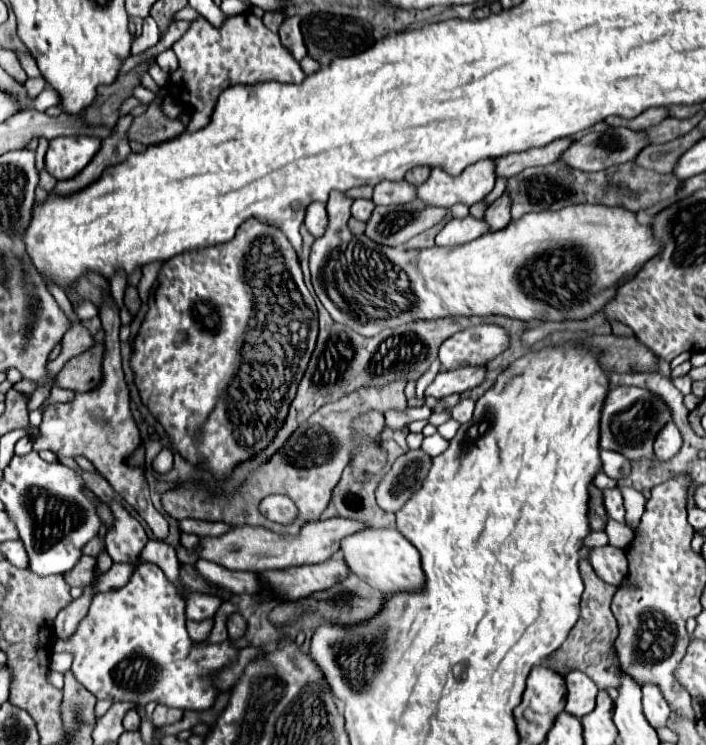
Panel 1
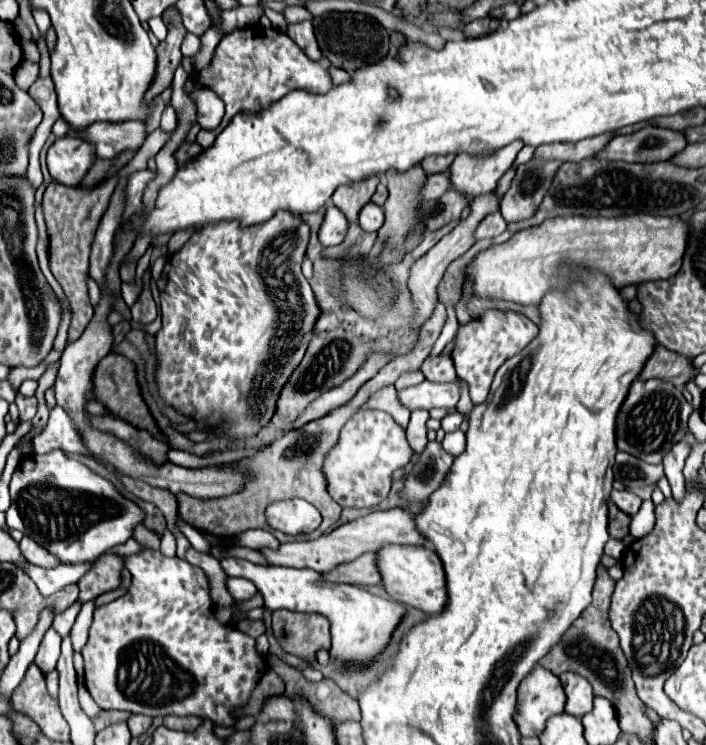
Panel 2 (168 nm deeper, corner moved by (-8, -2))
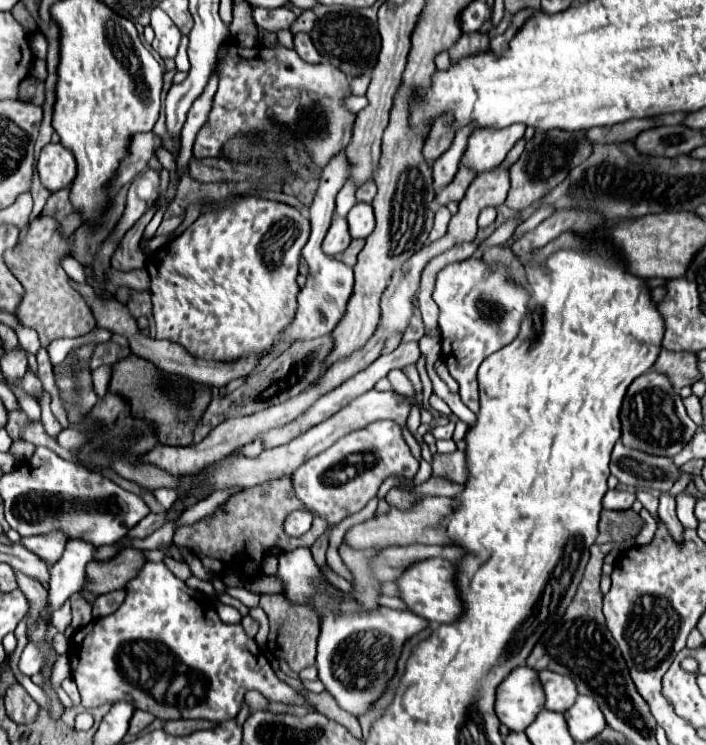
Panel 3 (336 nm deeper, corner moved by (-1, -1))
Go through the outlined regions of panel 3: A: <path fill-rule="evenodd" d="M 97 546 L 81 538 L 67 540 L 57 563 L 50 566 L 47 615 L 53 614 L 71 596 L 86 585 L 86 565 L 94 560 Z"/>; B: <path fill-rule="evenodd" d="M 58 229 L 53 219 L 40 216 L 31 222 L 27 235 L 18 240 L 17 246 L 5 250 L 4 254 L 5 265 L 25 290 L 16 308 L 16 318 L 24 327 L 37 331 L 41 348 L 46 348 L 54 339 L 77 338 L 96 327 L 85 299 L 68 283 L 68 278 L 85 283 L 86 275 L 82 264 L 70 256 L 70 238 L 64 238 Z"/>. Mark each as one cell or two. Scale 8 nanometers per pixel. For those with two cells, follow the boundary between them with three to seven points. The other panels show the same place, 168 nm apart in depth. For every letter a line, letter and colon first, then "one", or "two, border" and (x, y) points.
A: one
B: two, border (69, 256), (63, 256), (59, 261), (60, 266), (68, 277)

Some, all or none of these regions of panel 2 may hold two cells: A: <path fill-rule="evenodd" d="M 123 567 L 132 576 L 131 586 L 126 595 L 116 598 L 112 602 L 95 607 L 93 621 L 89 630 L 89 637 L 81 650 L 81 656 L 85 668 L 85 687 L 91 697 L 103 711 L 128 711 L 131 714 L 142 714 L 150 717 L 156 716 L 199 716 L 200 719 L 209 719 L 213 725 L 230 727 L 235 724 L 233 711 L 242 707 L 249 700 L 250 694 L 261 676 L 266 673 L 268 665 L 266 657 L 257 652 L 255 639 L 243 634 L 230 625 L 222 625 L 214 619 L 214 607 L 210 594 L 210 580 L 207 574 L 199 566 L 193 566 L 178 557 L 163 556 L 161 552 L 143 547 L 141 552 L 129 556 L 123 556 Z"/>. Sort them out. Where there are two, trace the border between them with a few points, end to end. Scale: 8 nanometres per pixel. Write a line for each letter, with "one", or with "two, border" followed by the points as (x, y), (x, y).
A: one

